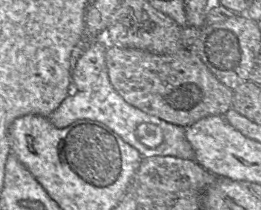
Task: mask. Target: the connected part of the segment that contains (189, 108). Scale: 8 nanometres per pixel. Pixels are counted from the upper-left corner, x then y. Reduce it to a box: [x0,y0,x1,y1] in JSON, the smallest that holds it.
[106,43,233,127]

